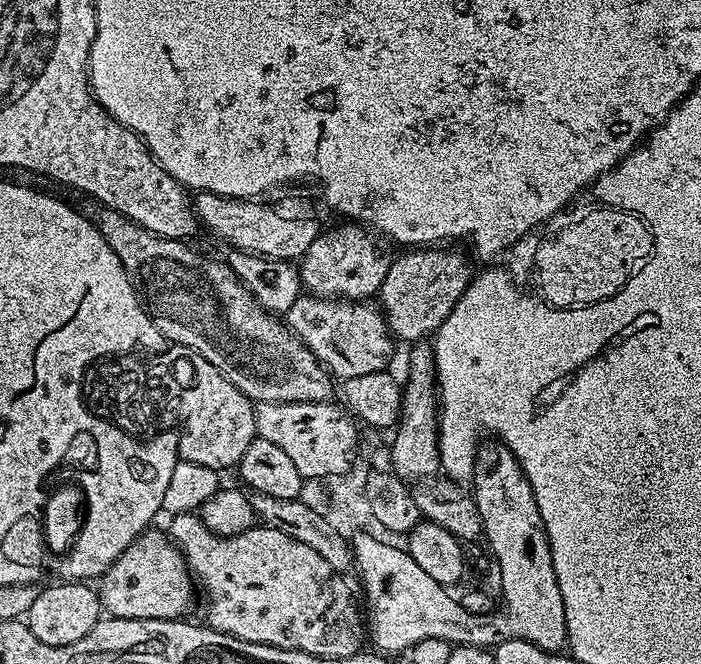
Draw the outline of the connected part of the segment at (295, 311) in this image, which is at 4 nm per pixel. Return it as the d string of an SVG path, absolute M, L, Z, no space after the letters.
M302 294L284 314L284 321L333 377L362 377L383 371L394 345L381 309L371 304Z

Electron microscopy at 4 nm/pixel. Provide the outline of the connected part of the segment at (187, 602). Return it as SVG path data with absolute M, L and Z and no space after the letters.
M149 527L141 533L136 540L122 550L122 554L104 571L104 575L98 584L98 595L103 611L109 617L130 618L141 620L142 618L158 618L159 620L178 620L187 617L188 607L192 604L192 588L194 589L194 577L191 568L188 567L180 549L172 542L167 531Z

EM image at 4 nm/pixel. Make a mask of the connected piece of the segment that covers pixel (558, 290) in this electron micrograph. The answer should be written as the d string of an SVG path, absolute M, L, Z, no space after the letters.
M596 206L593 212L566 225L557 236L552 236L537 246L536 278L543 294L541 297L560 310L602 302L607 296L614 296L632 277L632 273L642 268L651 256L652 232L640 217L633 212L623 212L620 208Z

